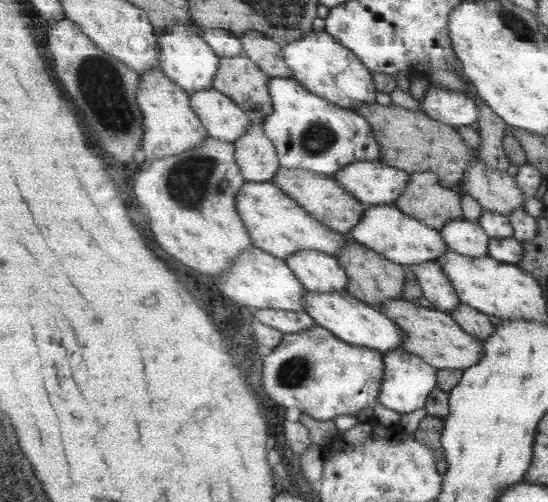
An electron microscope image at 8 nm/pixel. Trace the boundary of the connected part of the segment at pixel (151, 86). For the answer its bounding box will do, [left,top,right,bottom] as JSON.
[137,69,208,163]

